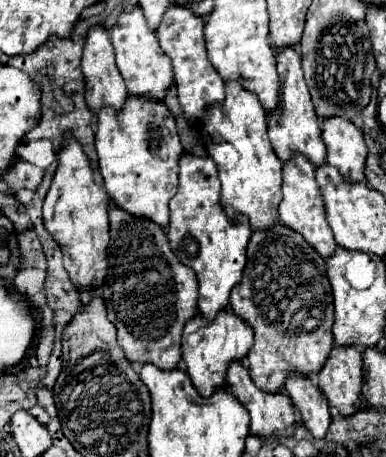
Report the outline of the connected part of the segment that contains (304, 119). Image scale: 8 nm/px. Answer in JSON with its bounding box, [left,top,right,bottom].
[268,49,326,167]

